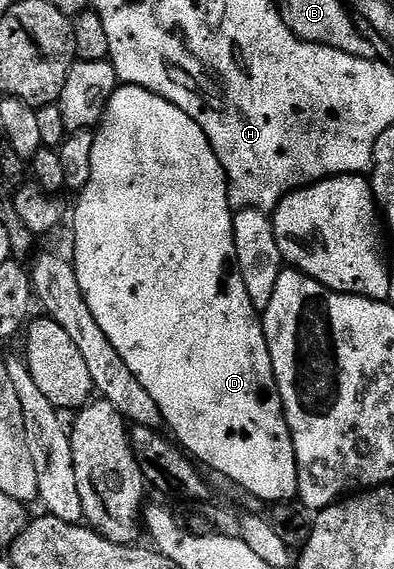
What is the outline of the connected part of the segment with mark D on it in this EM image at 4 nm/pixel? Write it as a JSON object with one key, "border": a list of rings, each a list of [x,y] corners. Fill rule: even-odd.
{"border":[[[118,85],[115,93],[109,98],[109,103],[105,105],[105,117],[101,119],[99,129],[94,133],[93,147],[91,148],[91,174],[89,176],[89,183],[81,189],[78,198],[81,199],[78,200],[77,207],[74,210],[72,207],[71,210],[71,218],[73,214],[73,254],[71,253],[71,261],[77,273],[79,288],[83,292],[83,300],[87,300],[87,308],[91,308],[91,316],[95,316],[95,320],[99,323],[99,328],[103,328],[103,333],[106,334],[107,340],[111,340],[111,344],[115,344],[115,352],[119,352],[119,356],[123,356],[124,362],[127,363],[127,368],[131,368],[131,372],[135,372],[135,380],[139,380],[139,384],[143,384],[143,388],[147,388],[147,392],[151,392],[151,400],[155,400],[155,404],[159,404],[159,412],[161,413],[164,425],[166,427],[170,426],[173,429],[174,435],[172,434],[172,437],[176,439],[181,449],[196,459],[202,467],[208,468],[210,466],[215,473],[222,474],[225,478],[230,478],[235,485],[242,486],[247,493],[254,494],[257,498],[262,498],[263,501],[267,502],[266,504],[288,503],[290,500],[296,499],[297,461],[295,460],[295,444],[293,443],[293,437],[285,419],[285,409],[279,396],[277,377],[271,364],[271,352],[267,348],[265,323],[262,315],[251,304],[251,296],[247,296],[247,288],[243,285],[243,276],[237,267],[235,236],[233,235],[234,211],[229,205],[229,177],[223,172],[223,164],[219,164],[219,160],[215,156],[215,152],[211,148],[211,144],[207,140],[203,128],[199,128],[199,124],[195,124],[195,120],[191,120],[191,116],[187,116],[187,112],[175,108],[175,104],[171,104],[163,96],[159,96],[142,86]]]}

